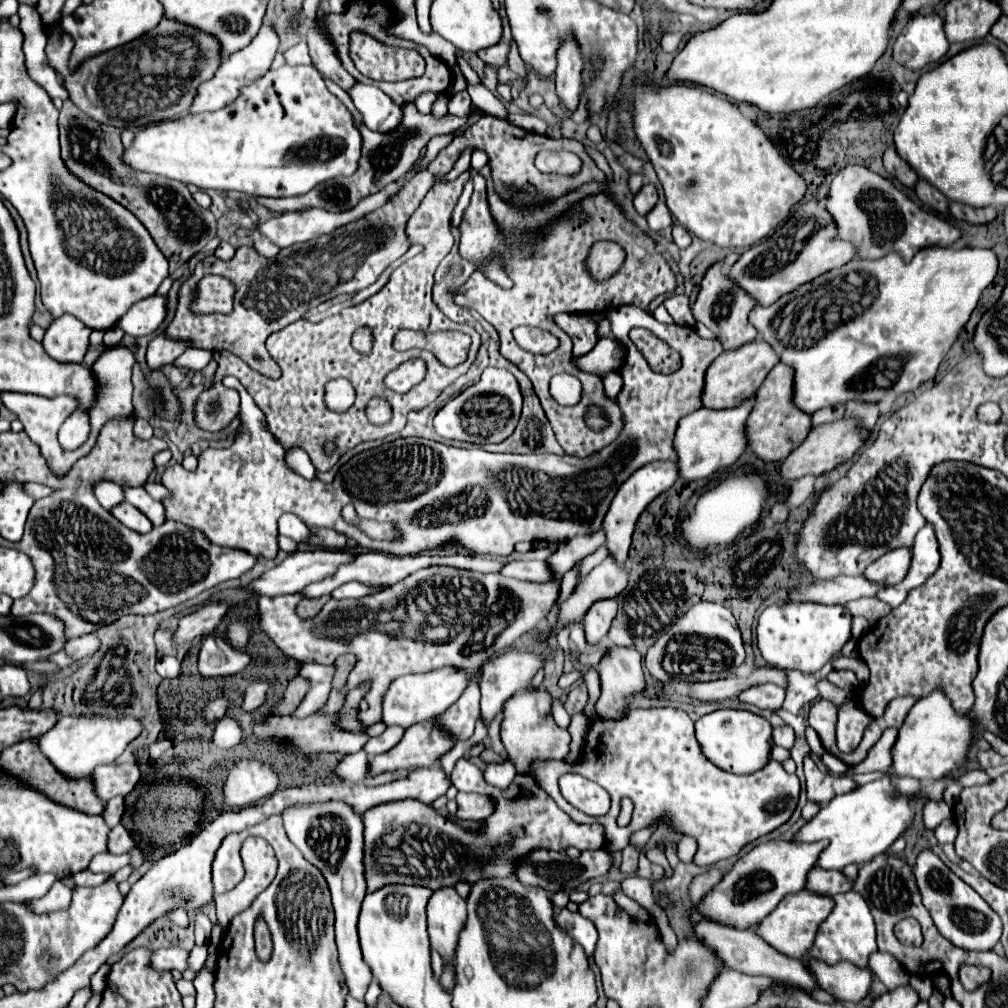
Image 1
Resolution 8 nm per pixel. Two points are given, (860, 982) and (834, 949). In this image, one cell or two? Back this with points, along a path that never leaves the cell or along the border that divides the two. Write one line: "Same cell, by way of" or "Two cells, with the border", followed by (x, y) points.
Two cells, with the border (805, 961), (818, 959), (824, 961), (826, 964), (831, 965), (841, 963), (841, 961), (848, 961), (858, 966), (858, 968), (868, 967)

